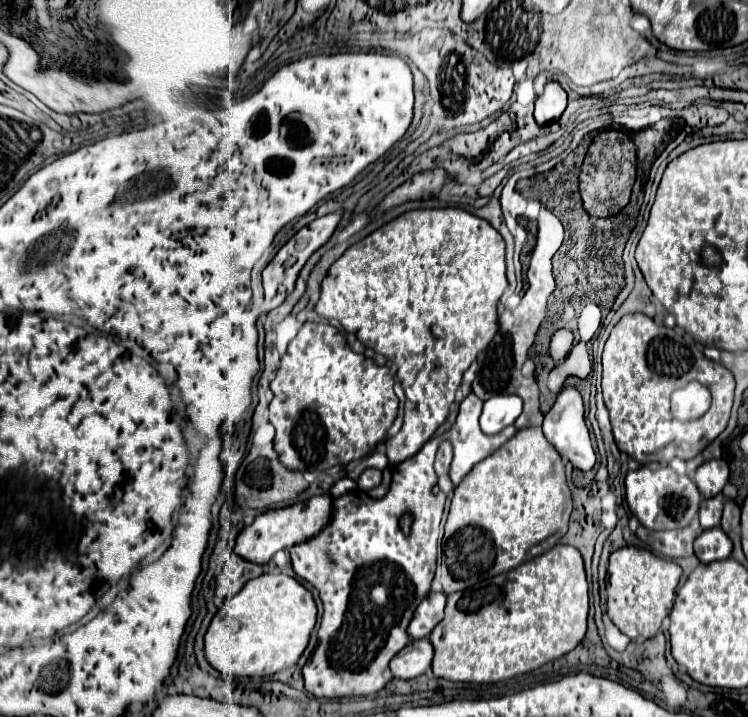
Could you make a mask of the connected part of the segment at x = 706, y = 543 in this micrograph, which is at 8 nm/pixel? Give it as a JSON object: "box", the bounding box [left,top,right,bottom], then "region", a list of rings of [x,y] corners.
{"box":[695,527,731,563],"region":[[[713,527],[703,531],[695,539],[695,555],[701,563],[711,563],[711,561],[721,561],[731,555],[731,539],[725,535],[721,527]]]}

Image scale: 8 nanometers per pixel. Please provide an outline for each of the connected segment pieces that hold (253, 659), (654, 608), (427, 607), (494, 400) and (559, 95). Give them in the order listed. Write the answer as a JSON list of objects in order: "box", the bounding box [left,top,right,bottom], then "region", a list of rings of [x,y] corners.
[{"box":[205,575,317,677],"region":[[[261,575],[247,581],[239,593],[229,597],[211,619],[205,633],[205,659],[209,665],[229,677],[269,677],[281,669],[293,667],[309,643],[309,635],[317,623],[317,607],[313,595],[289,575]]]},{"box":[607,547,681,639],"region":[[[621,547],[611,553],[607,565],[607,613],[617,629],[635,639],[635,637],[653,637],[663,619],[669,615],[675,589],[681,579],[681,567],[669,559],[661,559],[647,549],[639,547]]]},{"box":[409,593,445,639],"region":[[[429,593],[419,607],[415,609],[415,615],[409,623],[409,637],[411,639],[427,639],[433,627],[443,619],[445,609],[445,595],[443,593]]]},{"box":[481,395,521,435],"region":[[[497,395],[485,401],[481,413],[481,431],[487,435],[495,435],[505,427],[513,425],[521,415],[521,399],[517,395]]]},{"box":[535,81,567,125],"region":[[[549,81],[535,101],[535,121],[547,125],[557,121],[567,107],[567,93],[557,81]]]}]

